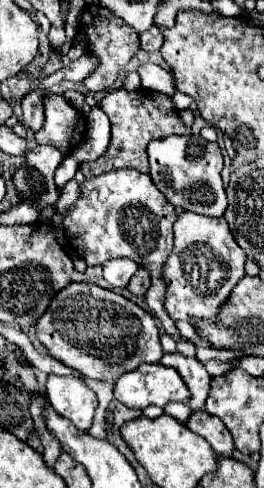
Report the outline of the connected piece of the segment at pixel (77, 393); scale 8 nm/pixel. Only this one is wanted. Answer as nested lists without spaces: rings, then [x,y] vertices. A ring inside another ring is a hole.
[[[49,374],[45,390],[57,414],[71,420],[79,430],[89,430],[97,408],[97,398],[95,392],[83,380],[75,376]]]

